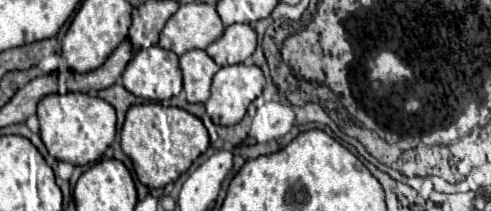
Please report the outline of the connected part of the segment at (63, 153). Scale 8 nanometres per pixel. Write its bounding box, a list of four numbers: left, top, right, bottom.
[37,93,117,165]

